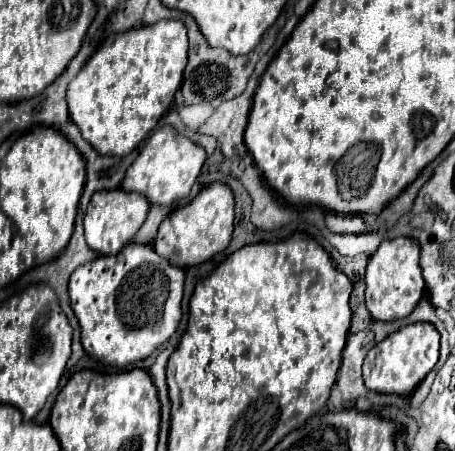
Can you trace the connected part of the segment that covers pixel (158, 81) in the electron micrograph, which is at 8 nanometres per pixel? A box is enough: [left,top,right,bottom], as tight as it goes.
[67,20,187,156]

